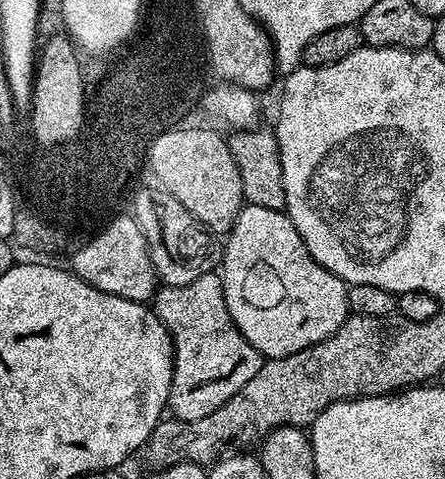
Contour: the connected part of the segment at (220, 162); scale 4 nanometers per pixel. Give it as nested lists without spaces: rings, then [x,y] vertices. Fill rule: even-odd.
[[[171,132],[167,137],[159,138],[146,164],[155,172],[159,180],[156,182],[163,190],[173,195],[173,199],[177,199],[177,203],[190,211],[206,229],[216,235],[231,232],[245,202],[241,175],[235,172],[222,141],[208,132]]]

